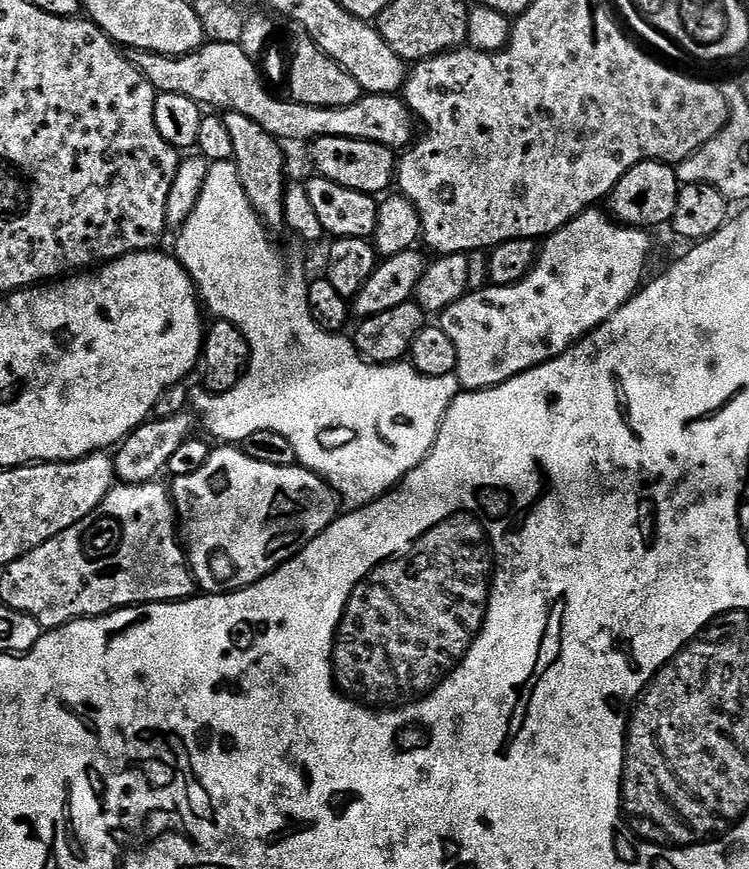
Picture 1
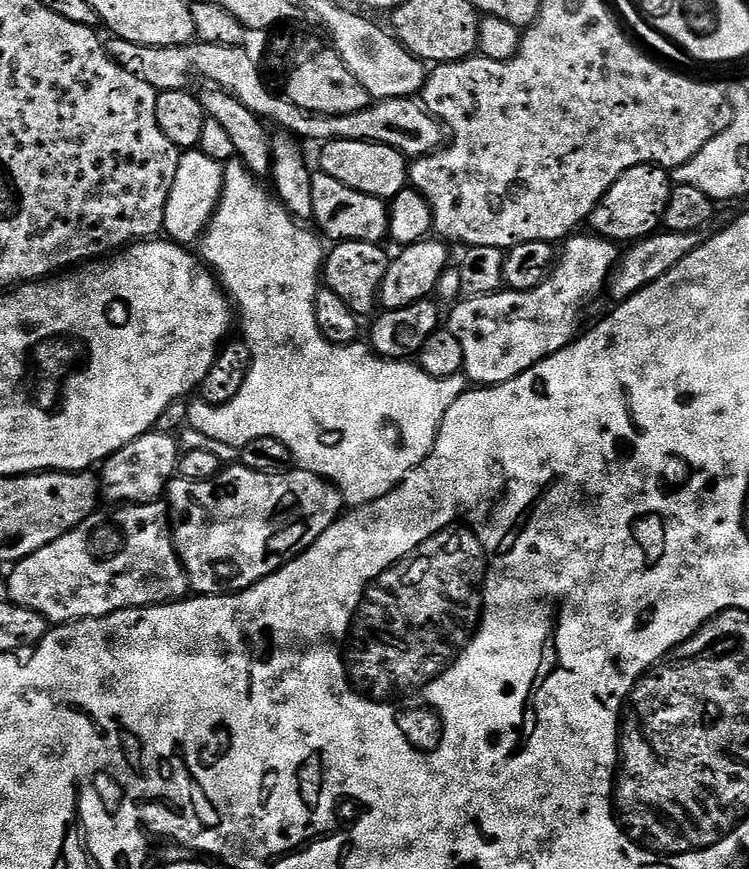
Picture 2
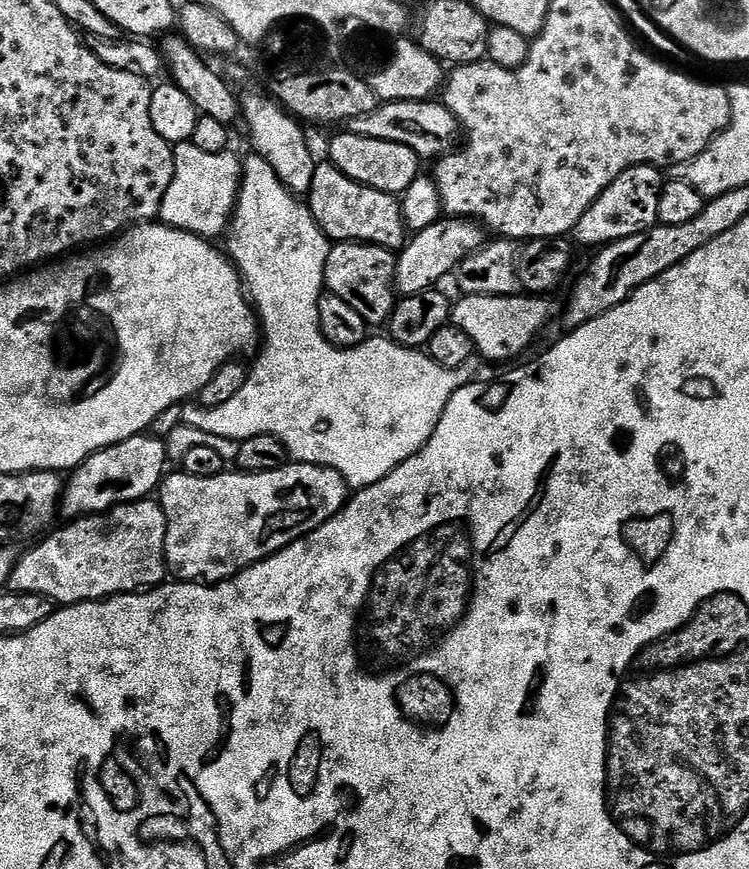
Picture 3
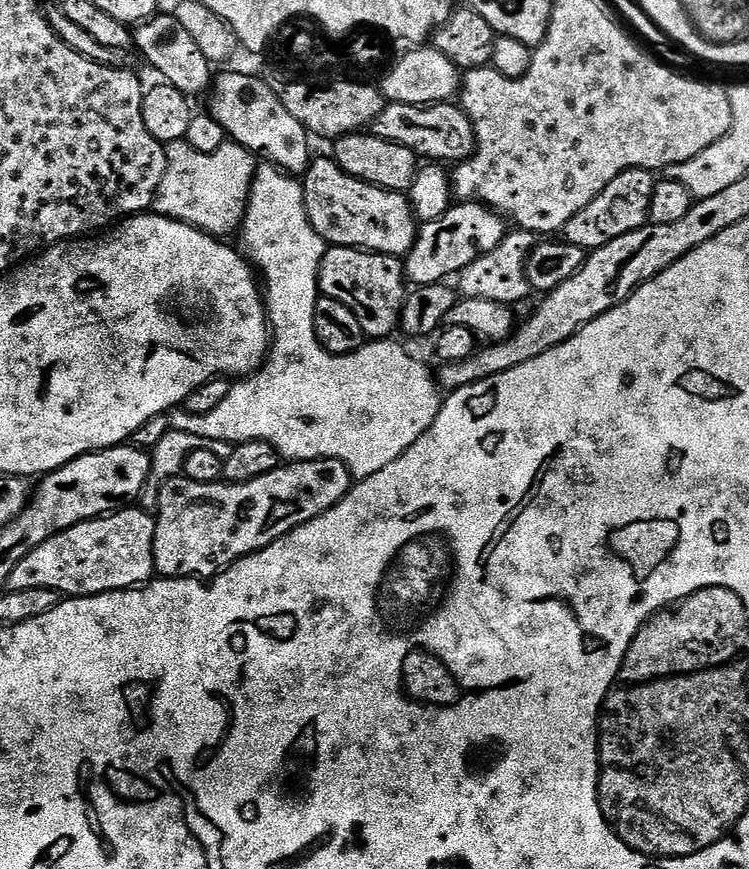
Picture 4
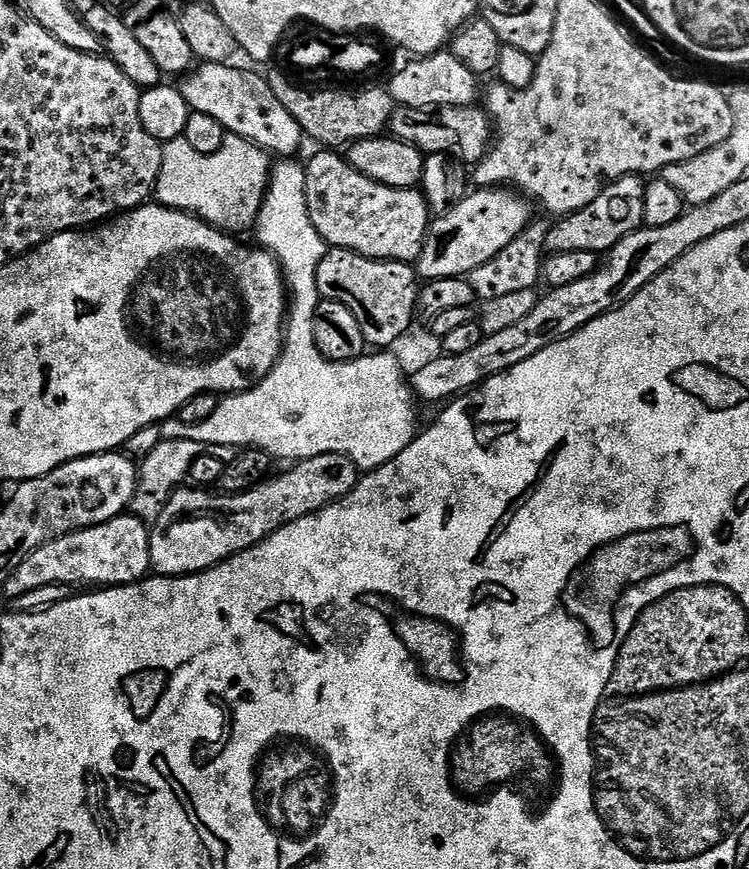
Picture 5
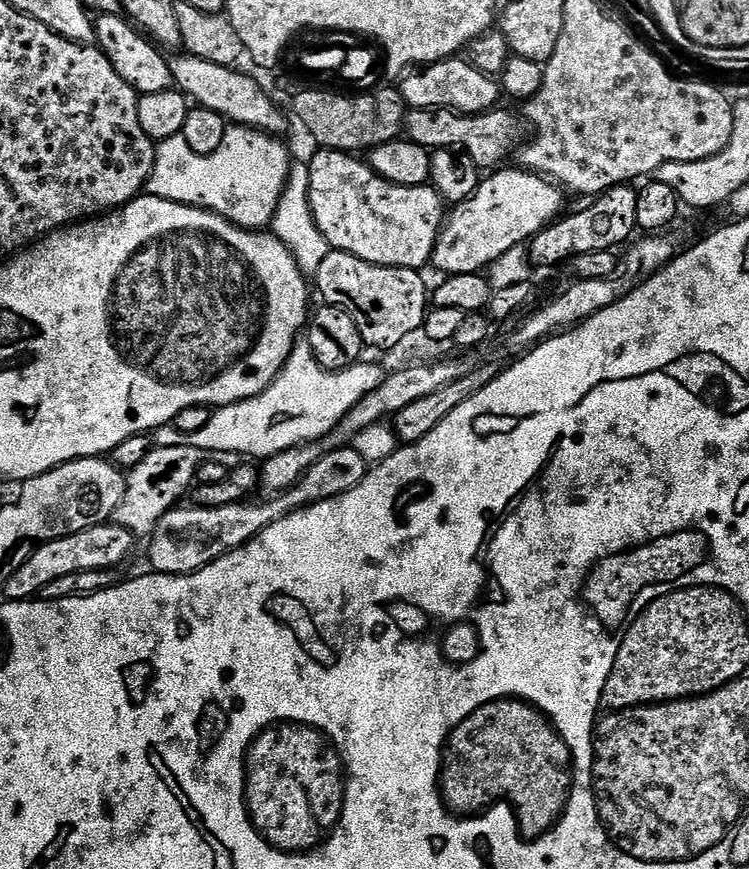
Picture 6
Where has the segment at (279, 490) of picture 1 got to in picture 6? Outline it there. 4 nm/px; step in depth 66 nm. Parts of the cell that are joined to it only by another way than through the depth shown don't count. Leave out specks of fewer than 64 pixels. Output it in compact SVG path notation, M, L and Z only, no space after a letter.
M354 446L329 448L326 455L318 458L318 462L314 462L314 466L310 466L310 470L306 470L306 474L298 478L294 487L271 498L264 498L268 500L261 504L245 502L217 508L172 508L164 515L162 522L158 522L154 534L147 541L151 571L175 576L197 572L219 556L225 556L232 549L248 543L266 526L278 522L278 518L290 514L296 508L304 508L307 504L322 502L326 498L346 494L346 490L354 490L354 486L358 486L358 482L362 482L362 478L368 473L369 467L369 461Z

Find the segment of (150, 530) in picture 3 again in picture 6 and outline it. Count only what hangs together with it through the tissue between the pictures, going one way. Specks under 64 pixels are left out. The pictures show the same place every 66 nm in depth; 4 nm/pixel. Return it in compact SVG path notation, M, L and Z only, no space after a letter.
M114 522L99 524L90 530L82 530L78 534L70 534L61 540L47 540L45 544L39 544L10 574L6 586L2 589L2 596L5 601L30 600L39 597L40 591L54 578L66 578L66 574L85 572L86 570L116 570L119 564L132 552L134 537L132 532Z

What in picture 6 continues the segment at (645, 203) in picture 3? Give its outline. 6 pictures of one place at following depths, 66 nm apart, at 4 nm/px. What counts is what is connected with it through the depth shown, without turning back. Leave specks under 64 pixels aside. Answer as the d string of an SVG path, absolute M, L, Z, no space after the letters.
M620 184L616 188L601 192L589 203L592 204L589 208L584 208L581 212L570 213L569 211L563 218L553 220L548 227L532 237L530 241L531 263L537 269L539 267L552 268L563 260L564 263L571 261L572 257L578 254L606 252L615 249L617 247L615 244L627 245L633 239L632 232L637 231L638 198L636 193L635 187Z

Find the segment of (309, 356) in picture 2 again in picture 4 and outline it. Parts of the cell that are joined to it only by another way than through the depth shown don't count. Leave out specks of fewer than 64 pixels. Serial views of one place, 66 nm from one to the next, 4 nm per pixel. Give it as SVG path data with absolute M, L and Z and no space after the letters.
M261 163L257 167L256 178L252 182L252 194L248 197L248 209L244 215L242 225L243 236L245 248L243 248L243 251L246 253L247 259L258 269L258 276L262 281L264 306L268 314L269 325L271 325L270 351L264 363L260 365L260 370L252 373L247 378L241 379L239 382L233 383L230 394L226 394L225 400L216 409L210 410L210 414L191 416L183 410L173 411L170 416L171 431L194 434L203 440L214 440L217 442L223 442L225 440L228 446L235 446L247 440L265 440L266 442L270 442L270 446L277 448L281 457L288 462L298 460L340 460L348 467L353 477L363 478L370 474L378 474L378 470L382 470L382 466L390 466L390 462L394 462L394 458L398 458L410 446L414 446L414 442L418 442L418 438L422 438L422 434L426 434L426 430L432 425L436 415L439 414L442 403L442 392L438 387L437 381L434 379L433 373L431 376L428 373L426 365L419 364L402 345L391 344L393 341L388 338L365 343L363 348L359 348L358 351L351 352L345 356L330 354L320 345L316 337L316 331L314 330L314 314L316 313L316 302L322 295L318 281L320 279L320 264L324 261L326 242L316 233L314 226L310 222L310 218L306 214L304 185L295 175L281 172L273 164Z

